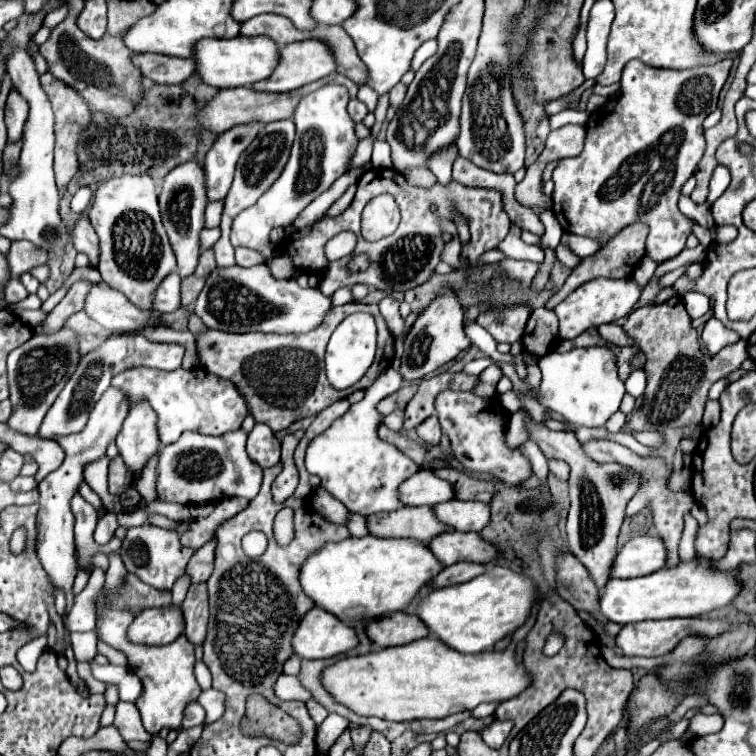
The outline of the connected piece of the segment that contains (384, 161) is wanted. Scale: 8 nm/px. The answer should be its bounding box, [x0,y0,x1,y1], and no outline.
[372,140,392,168]

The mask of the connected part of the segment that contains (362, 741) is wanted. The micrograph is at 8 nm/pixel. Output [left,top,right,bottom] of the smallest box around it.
[352,726,372,748]

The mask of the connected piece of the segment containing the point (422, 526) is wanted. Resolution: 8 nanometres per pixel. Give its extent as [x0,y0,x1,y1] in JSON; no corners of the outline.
[366,506,446,542]

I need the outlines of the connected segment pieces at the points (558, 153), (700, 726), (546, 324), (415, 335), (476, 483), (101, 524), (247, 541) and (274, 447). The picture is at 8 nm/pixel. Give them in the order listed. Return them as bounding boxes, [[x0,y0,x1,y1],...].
[[542,124,586,162],[688,714,722,736],[524,308,560,356],[400,288,470,384],[432,468,494,502],[94,512,118,544],[242,531,267,559],[248,424,280,468]]

